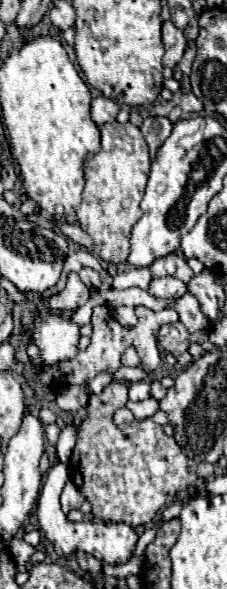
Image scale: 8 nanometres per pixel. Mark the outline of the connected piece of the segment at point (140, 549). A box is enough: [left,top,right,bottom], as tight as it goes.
[133,527,157,556]

